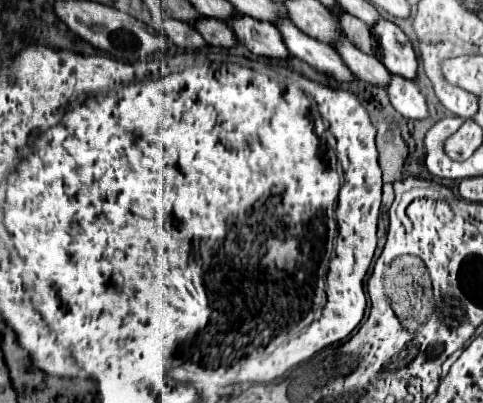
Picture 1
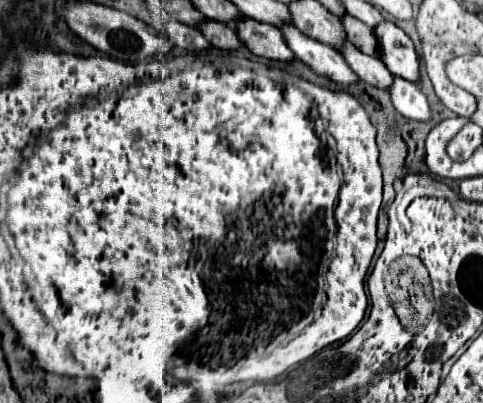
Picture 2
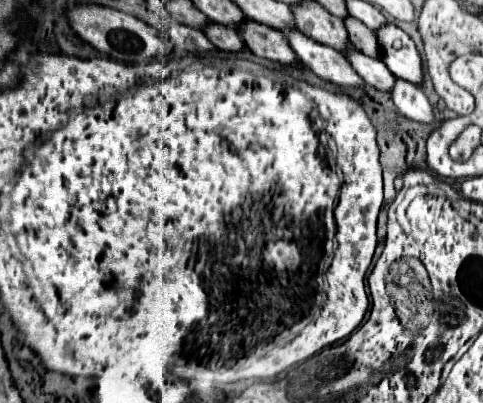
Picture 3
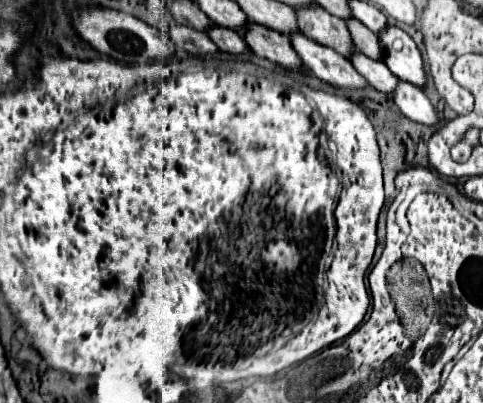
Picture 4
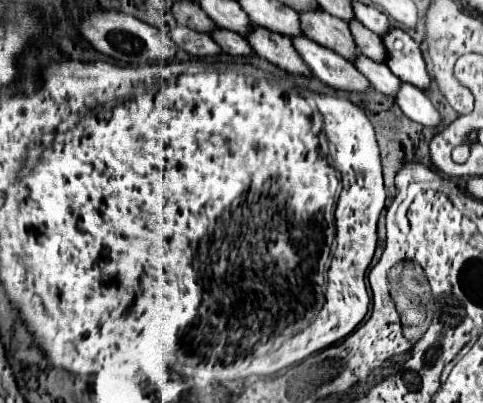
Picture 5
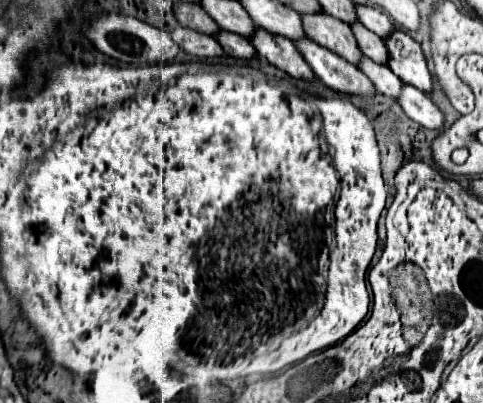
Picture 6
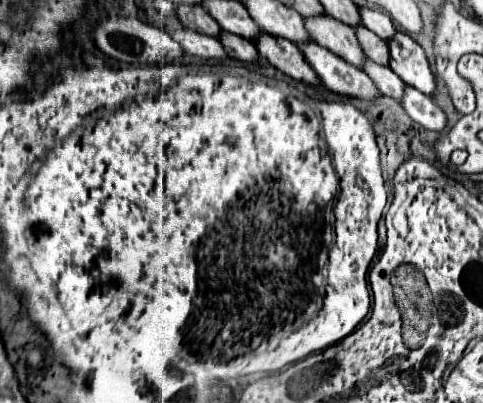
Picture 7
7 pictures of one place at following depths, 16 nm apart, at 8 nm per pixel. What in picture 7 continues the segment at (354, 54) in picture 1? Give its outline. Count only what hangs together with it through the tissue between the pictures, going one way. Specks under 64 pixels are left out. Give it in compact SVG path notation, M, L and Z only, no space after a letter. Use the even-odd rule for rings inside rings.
M366 60L364 72L376 82L378 90L380 90L384 96L390 96L390 98L394 98L394 100L398 100L398 102L402 100L404 90L406 90L406 84L404 84L404 80L400 80L398 74L392 72L390 66L380 66L380 64L372 62L372 60Z

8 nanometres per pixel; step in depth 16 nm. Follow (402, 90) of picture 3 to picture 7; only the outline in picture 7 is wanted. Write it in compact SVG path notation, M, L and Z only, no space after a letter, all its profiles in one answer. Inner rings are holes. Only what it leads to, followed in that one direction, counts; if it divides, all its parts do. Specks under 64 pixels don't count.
M406 88L402 106L408 112L408 116L414 122L418 122L420 126L424 126L426 130L444 132L448 128L446 112L438 104L434 104L434 100L430 96L424 96L416 88Z

